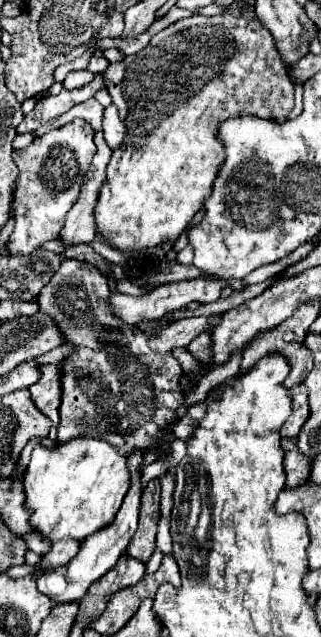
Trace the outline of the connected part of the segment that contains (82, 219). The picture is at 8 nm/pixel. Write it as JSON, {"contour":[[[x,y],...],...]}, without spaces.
{"contour":[[[96,133],[94,141],[98,145],[98,151],[92,159],[92,165],[90,165],[88,173],[86,173],[86,179],[84,179],[84,185],[82,185],[82,191],[80,191],[80,199],[70,209],[70,213],[66,217],[66,223],[60,231],[62,247],[72,247],[74,243],[90,243],[96,237],[96,223],[94,223],[92,209],[96,205],[98,189],[104,181],[104,171],[106,171],[106,165],[110,161],[112,149],[106,145],[102,133]]]}

